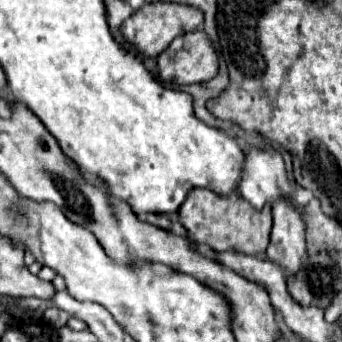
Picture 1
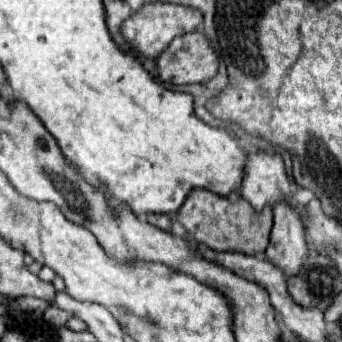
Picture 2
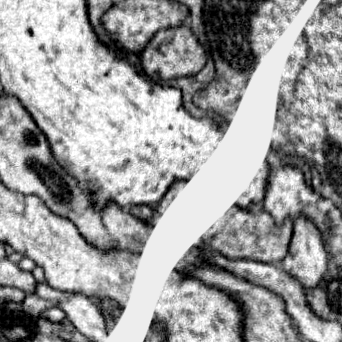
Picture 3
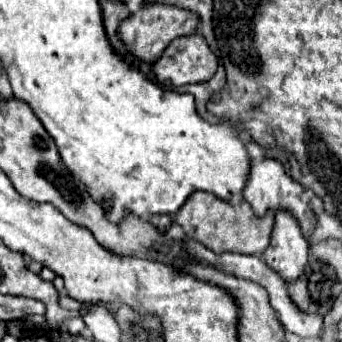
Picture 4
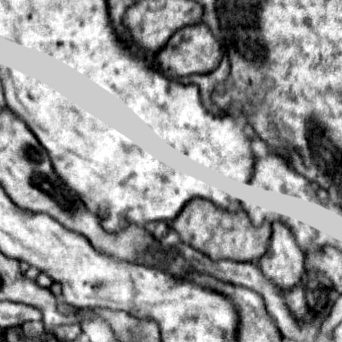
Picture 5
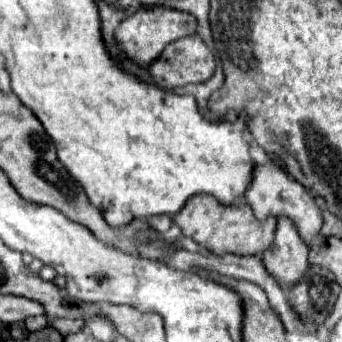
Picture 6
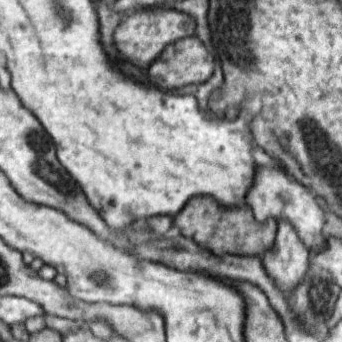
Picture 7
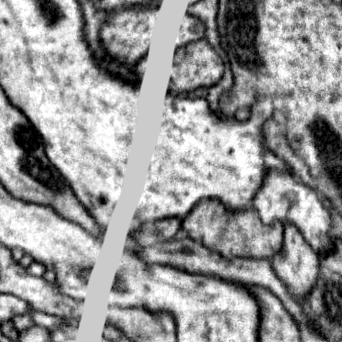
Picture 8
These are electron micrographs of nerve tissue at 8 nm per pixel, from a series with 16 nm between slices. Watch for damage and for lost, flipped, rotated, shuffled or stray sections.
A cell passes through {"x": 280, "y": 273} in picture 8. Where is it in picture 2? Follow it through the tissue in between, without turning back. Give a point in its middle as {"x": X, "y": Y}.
{"x": 288, "y": 250}

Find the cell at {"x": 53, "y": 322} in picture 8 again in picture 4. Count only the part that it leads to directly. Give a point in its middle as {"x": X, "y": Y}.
{"x": 75, "y": 326}

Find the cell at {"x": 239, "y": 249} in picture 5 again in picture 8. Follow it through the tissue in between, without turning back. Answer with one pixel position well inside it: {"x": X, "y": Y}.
{"x": 229, "y": 235}

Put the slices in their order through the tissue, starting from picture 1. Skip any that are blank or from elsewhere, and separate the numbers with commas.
1, 2, 3, 4, 5, 6, 7, 8

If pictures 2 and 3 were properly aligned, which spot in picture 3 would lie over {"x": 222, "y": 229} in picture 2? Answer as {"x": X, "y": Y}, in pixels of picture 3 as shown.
{"x": 240, "y": 238}

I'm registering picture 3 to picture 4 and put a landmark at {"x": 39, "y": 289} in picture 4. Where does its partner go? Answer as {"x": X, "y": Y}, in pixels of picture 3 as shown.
{"x": 18, "y": 279}

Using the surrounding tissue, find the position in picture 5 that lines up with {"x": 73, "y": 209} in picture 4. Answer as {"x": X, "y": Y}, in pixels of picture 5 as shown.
{"x": 69, "y": 217}

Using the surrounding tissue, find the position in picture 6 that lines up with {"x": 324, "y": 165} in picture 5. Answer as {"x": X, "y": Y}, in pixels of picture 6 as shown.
{"x": 321, "y": 171}

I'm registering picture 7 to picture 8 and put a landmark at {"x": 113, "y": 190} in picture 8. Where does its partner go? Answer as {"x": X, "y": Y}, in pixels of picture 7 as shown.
{"x": 123, "y": 193}

